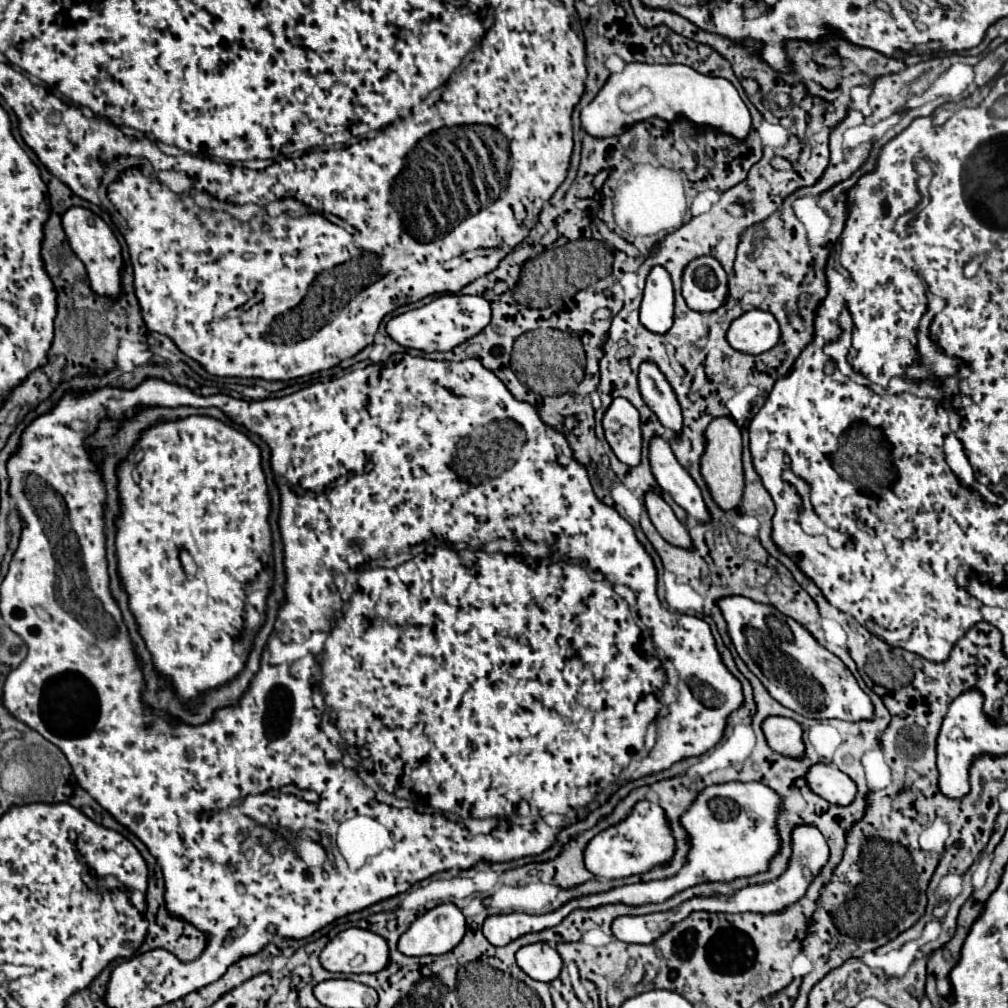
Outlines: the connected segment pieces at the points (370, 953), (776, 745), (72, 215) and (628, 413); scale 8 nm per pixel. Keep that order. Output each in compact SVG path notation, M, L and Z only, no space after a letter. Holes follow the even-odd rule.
M347 929L333 937L327 947L321 951L321 965L327 971L335 973L377 973L381 971L389 961L389 947L387 941L371 931L365 929ZM357 957L363 957L363 963L357 963Z
M769 717L763 723L763 733L769 741L769 747L785 757L803 759L805 757L805 743L803 743L803 729L793 719L785 717Z
M71 207L63 215L63 227L65 227L65 233L67 233L71 249L75 251L75 255L83 261L83 265L87 269L93 293L97 293L101 297L109 297L109 299L119 299L121 297L123 257L121 257L121 245L115 239L115 235L109 229L109 225L101 217L91 213L89 209Z
M615 399L603 417L603 429L617 459L629 467L637 467L643 445L639 411L627 399Z

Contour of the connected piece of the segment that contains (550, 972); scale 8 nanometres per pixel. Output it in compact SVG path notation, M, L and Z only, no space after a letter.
M533 943L517 951L517 965L535 981L551 983L561 973L561 957L547 943Z

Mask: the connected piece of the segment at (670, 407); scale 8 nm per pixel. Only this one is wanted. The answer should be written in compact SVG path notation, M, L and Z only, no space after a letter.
M653 363L641 365L639 387L641 387L643 401L657 415L661 425L671 429L675 435L679 435L683 429L681 407L677 403L677 397L673 395L673 389L669 387L667 379L657 369L657 365L653 365Z

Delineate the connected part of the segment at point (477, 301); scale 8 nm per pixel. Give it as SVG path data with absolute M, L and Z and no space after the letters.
M441 295L419 309L411 309L387 323L387 333L407 348L419 351L451 351L463 341L481 333L491 319L491 307L483 297L473 295Z

